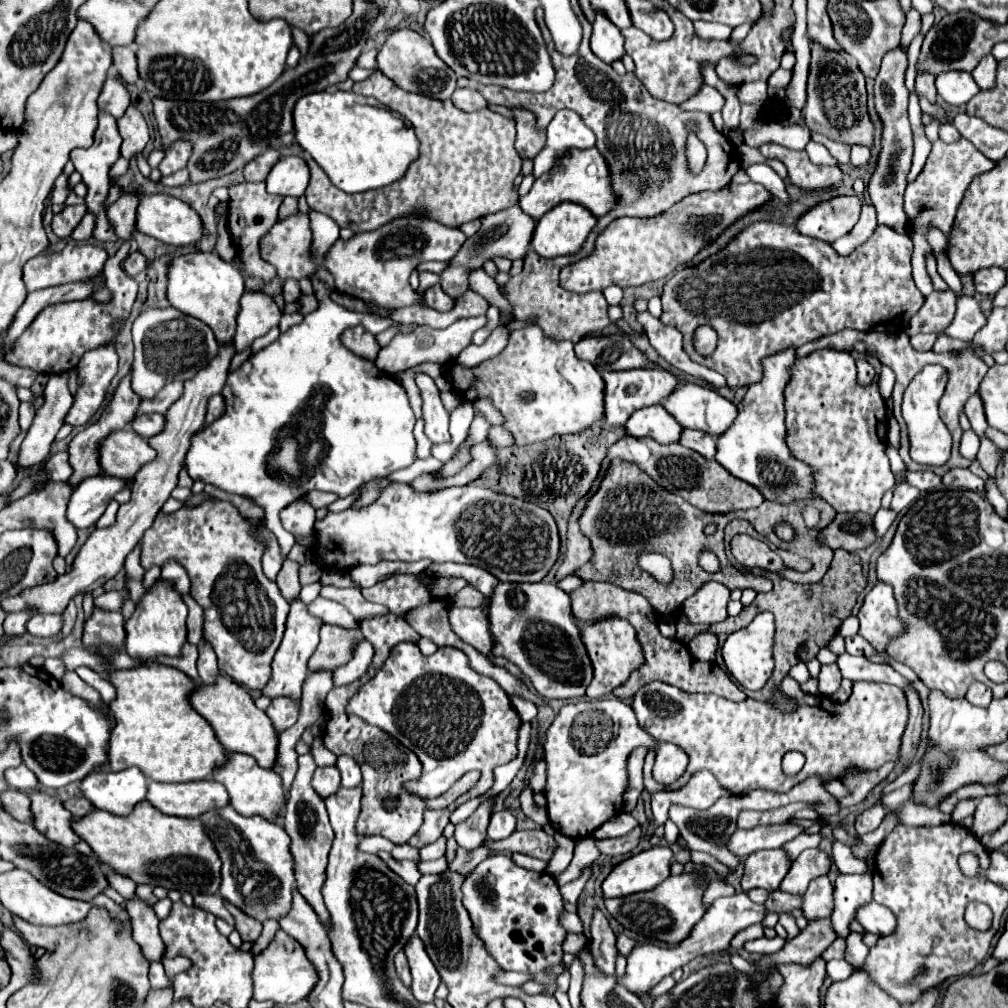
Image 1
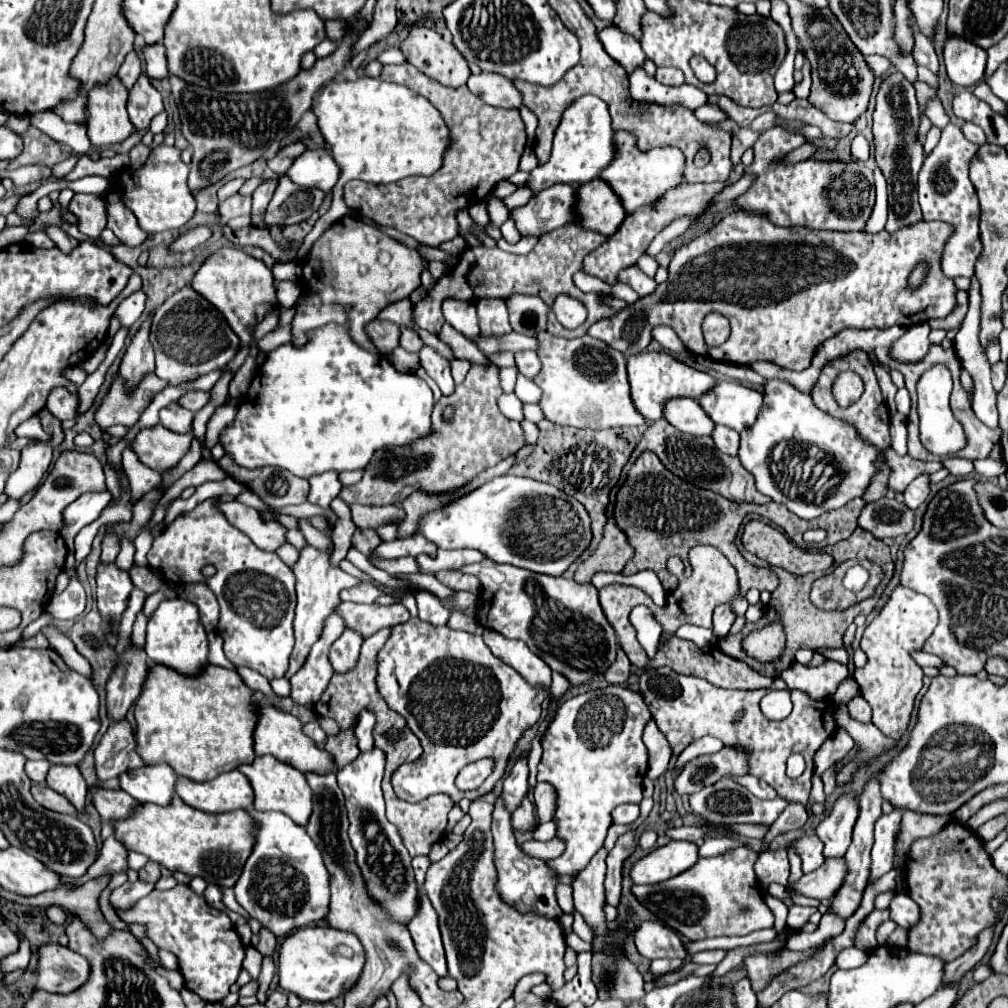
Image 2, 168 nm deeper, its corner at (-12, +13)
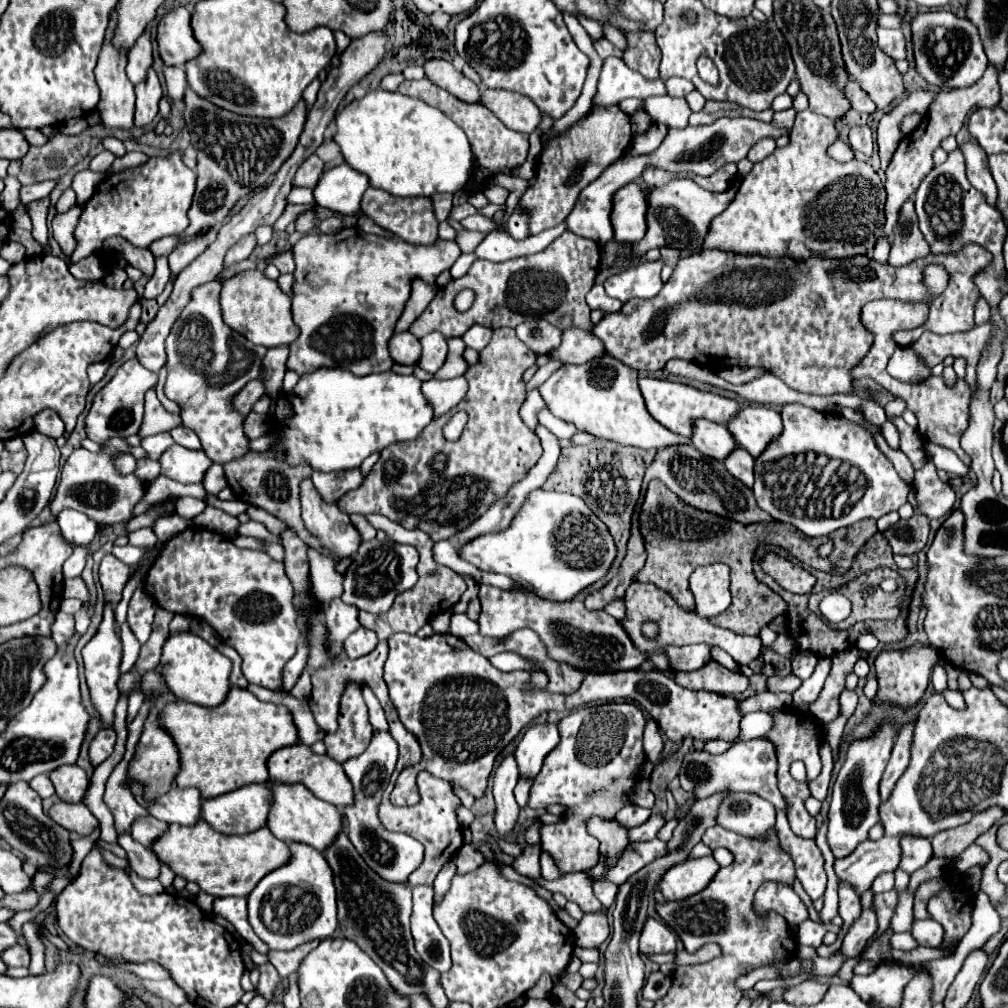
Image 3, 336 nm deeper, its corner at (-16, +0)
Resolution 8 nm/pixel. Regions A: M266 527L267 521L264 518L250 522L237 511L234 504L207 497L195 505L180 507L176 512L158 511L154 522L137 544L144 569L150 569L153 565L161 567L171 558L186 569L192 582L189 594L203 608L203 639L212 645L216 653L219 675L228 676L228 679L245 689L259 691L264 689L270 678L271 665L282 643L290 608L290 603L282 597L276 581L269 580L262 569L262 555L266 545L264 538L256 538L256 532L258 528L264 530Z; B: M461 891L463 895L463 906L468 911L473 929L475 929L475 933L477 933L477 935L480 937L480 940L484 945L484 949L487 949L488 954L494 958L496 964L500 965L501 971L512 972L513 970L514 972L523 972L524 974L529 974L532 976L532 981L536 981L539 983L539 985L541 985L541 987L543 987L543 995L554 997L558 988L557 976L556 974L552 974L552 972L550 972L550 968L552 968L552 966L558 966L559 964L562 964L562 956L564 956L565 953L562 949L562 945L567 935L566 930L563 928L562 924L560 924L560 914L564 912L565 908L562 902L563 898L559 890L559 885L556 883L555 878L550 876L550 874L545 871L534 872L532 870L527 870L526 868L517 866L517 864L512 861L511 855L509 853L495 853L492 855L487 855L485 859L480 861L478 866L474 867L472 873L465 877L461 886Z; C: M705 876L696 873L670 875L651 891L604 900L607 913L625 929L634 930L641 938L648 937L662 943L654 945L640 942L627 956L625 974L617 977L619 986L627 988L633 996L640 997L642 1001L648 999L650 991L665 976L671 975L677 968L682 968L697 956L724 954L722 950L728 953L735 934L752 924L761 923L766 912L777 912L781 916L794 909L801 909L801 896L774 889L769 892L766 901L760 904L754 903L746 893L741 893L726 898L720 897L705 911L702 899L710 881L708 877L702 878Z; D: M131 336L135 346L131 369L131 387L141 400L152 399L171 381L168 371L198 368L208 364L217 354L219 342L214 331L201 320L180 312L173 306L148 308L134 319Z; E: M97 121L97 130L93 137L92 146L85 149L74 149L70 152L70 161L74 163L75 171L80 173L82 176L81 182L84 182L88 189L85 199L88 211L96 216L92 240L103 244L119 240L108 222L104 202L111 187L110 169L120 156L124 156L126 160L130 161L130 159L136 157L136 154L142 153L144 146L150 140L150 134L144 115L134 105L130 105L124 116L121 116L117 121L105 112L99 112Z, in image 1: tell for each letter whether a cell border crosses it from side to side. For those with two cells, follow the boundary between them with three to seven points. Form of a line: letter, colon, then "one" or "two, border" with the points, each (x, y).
A: one
B: one
C: two, border (705, 911), (683, 939), (674, 944), (662, 945)
D: one
E: two, border (117, 121), (116, 126), (122, 141), (120, 145), (121, 155)

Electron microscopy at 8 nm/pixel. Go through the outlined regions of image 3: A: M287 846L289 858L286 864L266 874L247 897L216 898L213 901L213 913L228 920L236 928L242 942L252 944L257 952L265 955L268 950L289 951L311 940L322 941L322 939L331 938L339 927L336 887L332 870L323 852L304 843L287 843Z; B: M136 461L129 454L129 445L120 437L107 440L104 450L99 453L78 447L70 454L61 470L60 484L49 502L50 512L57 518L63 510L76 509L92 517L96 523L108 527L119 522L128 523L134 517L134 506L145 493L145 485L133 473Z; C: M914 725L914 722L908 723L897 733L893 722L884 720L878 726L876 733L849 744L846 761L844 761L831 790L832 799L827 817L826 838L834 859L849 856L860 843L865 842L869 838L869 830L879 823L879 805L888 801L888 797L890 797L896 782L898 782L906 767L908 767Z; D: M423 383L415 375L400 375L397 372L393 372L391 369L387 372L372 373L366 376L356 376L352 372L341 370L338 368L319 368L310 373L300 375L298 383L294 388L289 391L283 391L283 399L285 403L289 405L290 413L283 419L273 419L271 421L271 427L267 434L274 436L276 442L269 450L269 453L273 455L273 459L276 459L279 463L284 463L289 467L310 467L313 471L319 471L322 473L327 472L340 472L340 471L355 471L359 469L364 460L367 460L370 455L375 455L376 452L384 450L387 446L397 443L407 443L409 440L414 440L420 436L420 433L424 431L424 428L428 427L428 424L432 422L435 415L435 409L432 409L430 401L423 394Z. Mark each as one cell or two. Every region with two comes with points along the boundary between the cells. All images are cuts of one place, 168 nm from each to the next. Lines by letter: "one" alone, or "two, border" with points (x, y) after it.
A: two, border (247, 897), (247, 922), (269, 949)
B: two, border (128, 453), (119, 452), (112, 459), (112, 462), (113, 466), (122, 475), (133, 473)
C: two, border (897, 733), (878, 783), (880, 803)
D: one

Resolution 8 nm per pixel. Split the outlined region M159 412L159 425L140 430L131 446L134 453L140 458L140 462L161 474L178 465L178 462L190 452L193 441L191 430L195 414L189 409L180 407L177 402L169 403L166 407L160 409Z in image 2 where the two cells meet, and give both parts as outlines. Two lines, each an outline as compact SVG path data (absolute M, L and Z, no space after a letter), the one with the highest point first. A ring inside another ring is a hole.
M169 403L166 407L160 409L160 423L169 431L185 434L191 433L194 413L189 409L180 407L178 403Z
M159 424L140 430L131 446L140 462L161 474L178 465L190 452L192 441L193 434L175 433Z

